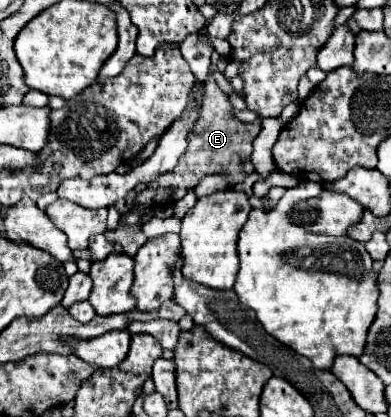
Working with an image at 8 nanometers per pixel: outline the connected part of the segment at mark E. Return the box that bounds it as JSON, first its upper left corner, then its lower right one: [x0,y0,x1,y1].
[171,75,261,187]

